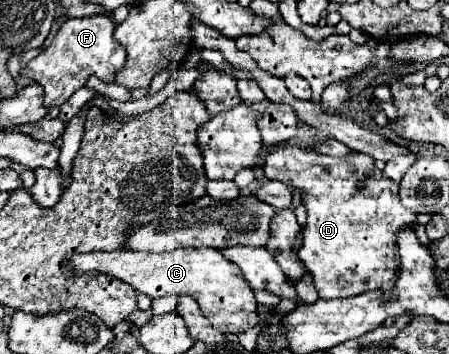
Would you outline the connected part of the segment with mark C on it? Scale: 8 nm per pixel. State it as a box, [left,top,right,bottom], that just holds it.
[71,248,259,334]

